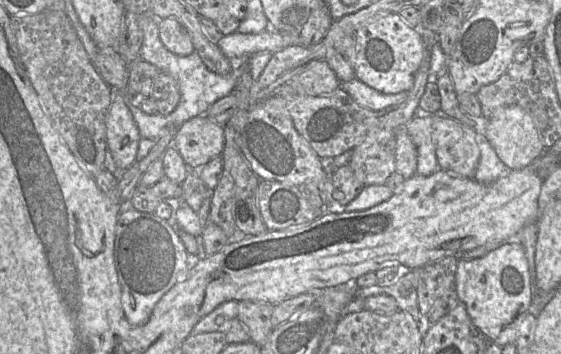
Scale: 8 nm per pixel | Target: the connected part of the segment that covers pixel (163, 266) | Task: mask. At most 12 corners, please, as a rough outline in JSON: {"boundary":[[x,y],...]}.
{"boundary":[[184,202],[168,220],[119,213],[114,265],[125,319],[147,322],[202,234]]}

